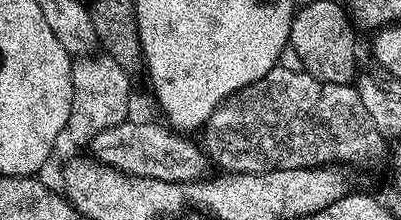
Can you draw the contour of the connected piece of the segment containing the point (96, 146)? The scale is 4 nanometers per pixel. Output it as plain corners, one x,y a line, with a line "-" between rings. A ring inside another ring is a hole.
126,122
113,126
111,129
95,134
93,140
87,145
88,151
93,151
90,152
92,159
128,176
159,178
159,182
180,184
202,179
210,171
208,168
211,168
211,161
205,155
204,147
200,143
192,144
189,141
192,139
178,134
164,123
161,124

